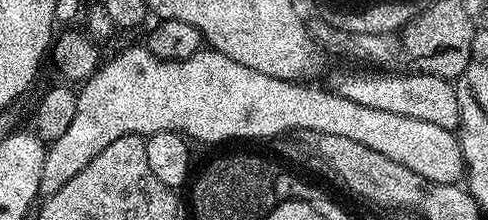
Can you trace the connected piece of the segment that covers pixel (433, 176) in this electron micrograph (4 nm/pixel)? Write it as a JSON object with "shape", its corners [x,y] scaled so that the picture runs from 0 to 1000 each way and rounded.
{"shape":[[[301,214],[262,218],[256,236],[234,259],[223,291],[207,286],[199,305],[197,332],[170,368],[166,400],[172,405],[162,405],[160,418],[160,500],[152,518],[150,545],[143,550],[141,582],[127,609],[127,627],[119,627],[109,655],[96,659],[90,750],[86,755],[84,877],[92,895],[100,895],[119,864],[127,864],[127,845],[135,845],[135,827],[143,827],[143,809],[152,809],[152,791],[160,791],[160,773],[184,755],[184,736],[193,736],[193,718],[201,718],[201,700],[209,700],[209,682],[217,682],[217,664],[225,664],[225,645],[234,645],[252,618],[293,618],[301,627],[314,600],[365,600],[383,623],[387,641],[412,636],[418,655],[451,655],[457,636],[549,636],[555,618],[578,614],[580,600],[594,600],[592,609],[615,600],[693,609],[699,627],[725,627],[725,645],[742,645],[742,664],[758,664],[758,682],[775,682],[775,700],[791,700],[791,718],[807,718],[807,736],[824,736],[824,755],[840,755],[840,773],[848,773],[848,791],[865,791],[865,809],[881,809],[889,827],[930,836],[953,795],[955,768],[947,718],[947,682],[943,677],[943,641],[928,586],[889,573],[889,555],[857,555],[857,536],[824,536],[824,518],[791,518],[791,500],[758,500],[758,482],[734,482],[734,464],[717,464],[717,445],[701,445],[691,418],[668,400],[666,409],[645,400],[643,386],[631,377],[639,373],[580,364],[578,355],[561,355],[553,336],[529,336],[529,318],[512,318],[512,300],[496,300],[496,282],[480,282],[480,264],[463,264],[463,245],[441,227],[412,227],[379,273],[326,273],[316,245],[303,236]]]}

